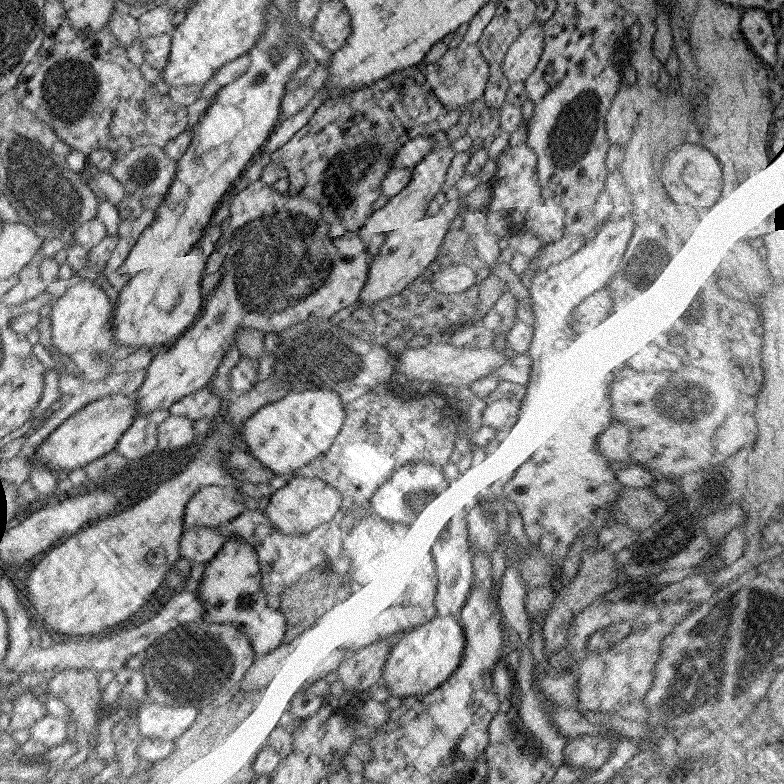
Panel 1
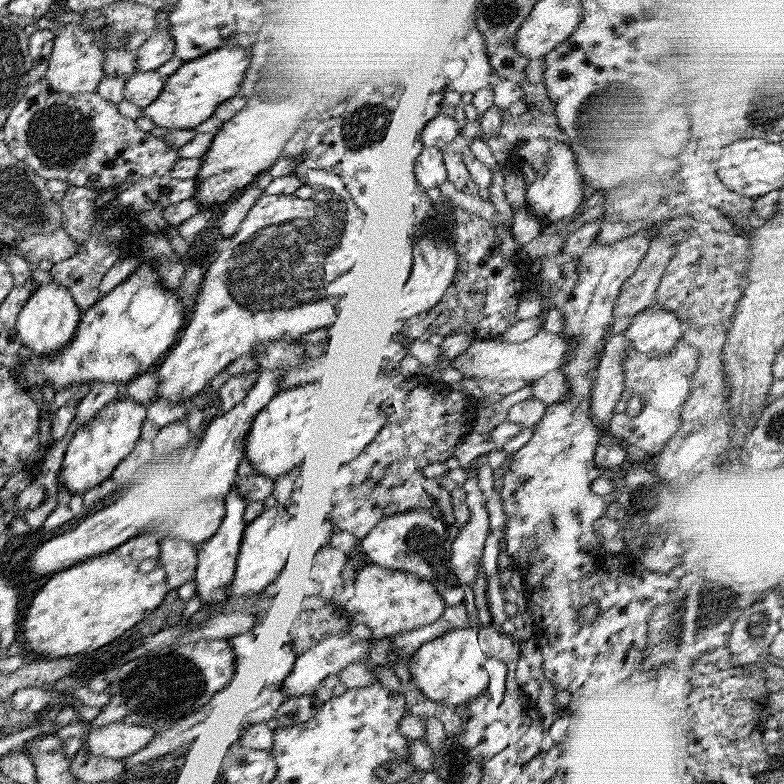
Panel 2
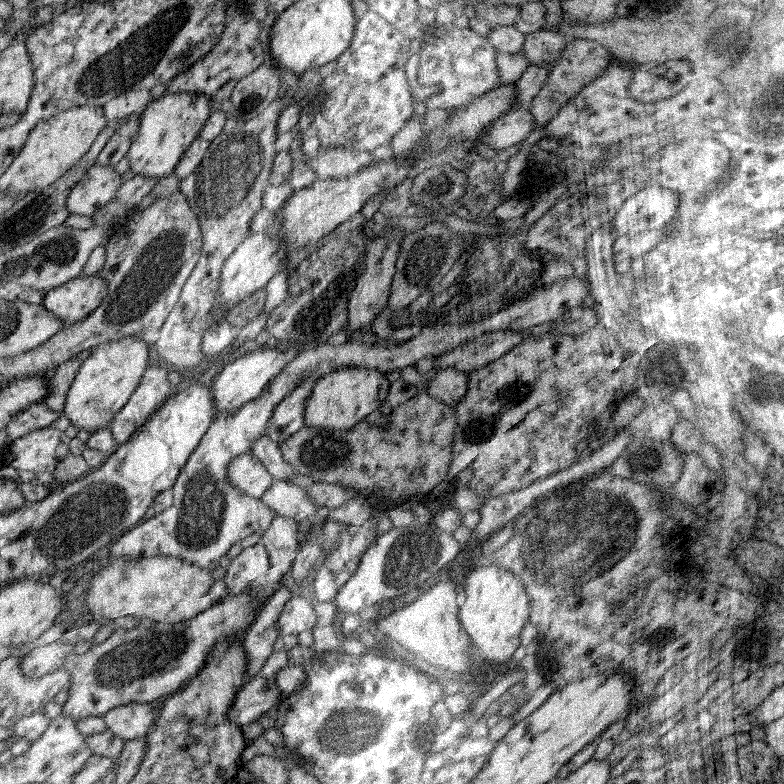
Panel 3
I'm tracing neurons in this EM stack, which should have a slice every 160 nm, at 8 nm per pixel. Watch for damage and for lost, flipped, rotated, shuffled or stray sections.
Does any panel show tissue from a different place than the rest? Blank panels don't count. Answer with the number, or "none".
none

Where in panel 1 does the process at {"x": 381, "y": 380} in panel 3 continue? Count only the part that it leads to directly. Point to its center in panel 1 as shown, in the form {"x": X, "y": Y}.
{"x": 293, "y": 430}

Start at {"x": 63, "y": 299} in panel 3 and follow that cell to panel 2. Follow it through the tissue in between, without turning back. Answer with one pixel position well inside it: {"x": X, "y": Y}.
{"x": 47, "y": 323}

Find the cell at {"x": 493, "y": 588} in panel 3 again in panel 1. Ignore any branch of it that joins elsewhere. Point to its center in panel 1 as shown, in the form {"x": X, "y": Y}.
{"x": 422, "y": 659}

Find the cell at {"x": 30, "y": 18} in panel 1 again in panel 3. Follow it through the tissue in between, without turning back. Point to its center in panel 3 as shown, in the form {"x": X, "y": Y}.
{"x": 12, "y": 77}

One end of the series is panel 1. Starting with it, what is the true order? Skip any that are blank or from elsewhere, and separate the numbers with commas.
1, 2, 3

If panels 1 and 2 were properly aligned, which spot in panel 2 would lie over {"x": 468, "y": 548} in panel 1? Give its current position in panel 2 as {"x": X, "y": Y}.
{"x": 454, "y": 532}

